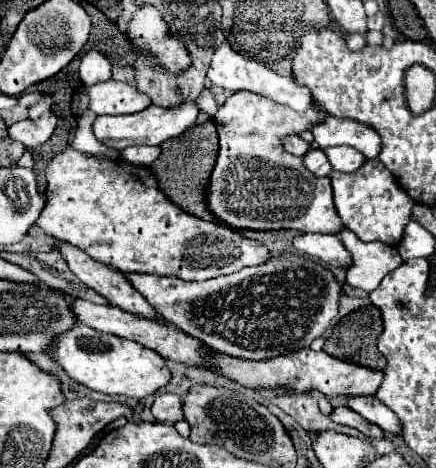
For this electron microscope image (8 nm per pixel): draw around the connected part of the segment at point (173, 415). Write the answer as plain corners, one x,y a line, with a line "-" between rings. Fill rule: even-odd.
163,393
155,399
155,403
151,405
151,413
157,421
161,423
175,423
183,419
183,411
181,411
181,397
179,395
171,395
171,393

